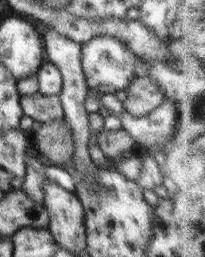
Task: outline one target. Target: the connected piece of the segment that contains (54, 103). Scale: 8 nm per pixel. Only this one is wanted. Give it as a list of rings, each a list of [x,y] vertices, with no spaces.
[[[37,91],[31,95],[21,95],[20,104],[24,114],[31,117],[35,124],[65,118],[58,95],[45,95]]]

